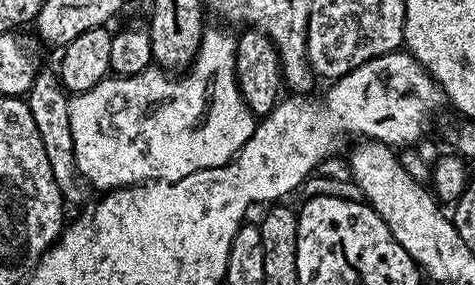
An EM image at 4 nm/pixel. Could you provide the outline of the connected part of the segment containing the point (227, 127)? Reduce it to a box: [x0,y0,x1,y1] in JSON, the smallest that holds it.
[69,26,256,193]

